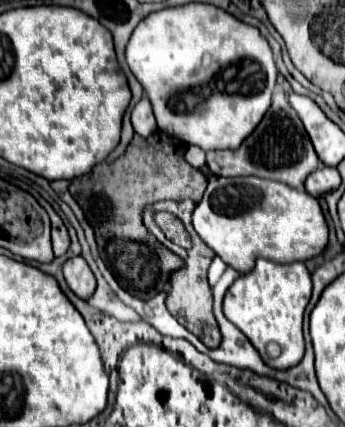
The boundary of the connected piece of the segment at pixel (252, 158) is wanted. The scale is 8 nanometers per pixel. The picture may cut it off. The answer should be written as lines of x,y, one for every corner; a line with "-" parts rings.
281,87
273,91
273,103
265,113
263,121
257,129
241,143
239,149
225,151
207,151
207,165
217,177
239,177
239,175
255,175
271,181
287,183
293,189
303,189
303,183
309,173
319,167
319,157
303,131
303,123
287,101
287,95

